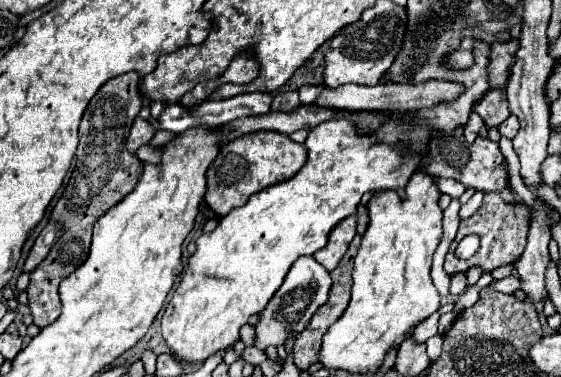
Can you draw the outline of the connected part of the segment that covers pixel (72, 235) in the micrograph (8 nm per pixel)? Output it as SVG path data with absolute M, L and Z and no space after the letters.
M129 72L117 76L103 84L89 102L85 116L79 126L79 146L75 152L75 168L67 182L67 188L59 196L57 204L51 210L53 222L61 222L63 230L59 240L53 244L49 256L29 274L31 282L27 286L29 308L33 314L33 324L39 328L49 326L61 314L59 300L59 284L65 276L77 270L89 256L91 230L99 216L103 216L109 208L119 204L137 184L141 174L141 160L125 148L129 130L133 120L137 118L143 96L137 92L141 76L137 72Z

